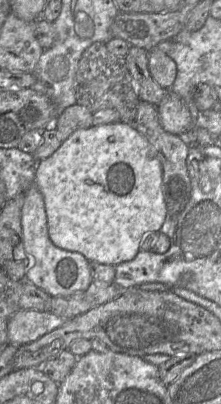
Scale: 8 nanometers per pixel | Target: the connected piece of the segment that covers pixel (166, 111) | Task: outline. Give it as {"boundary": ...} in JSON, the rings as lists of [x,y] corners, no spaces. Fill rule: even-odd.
{"boundary":[[[168,90],[157,110],[163,129],[170,134],[184,136],[196,127],[186,104],[171,90]]]}

